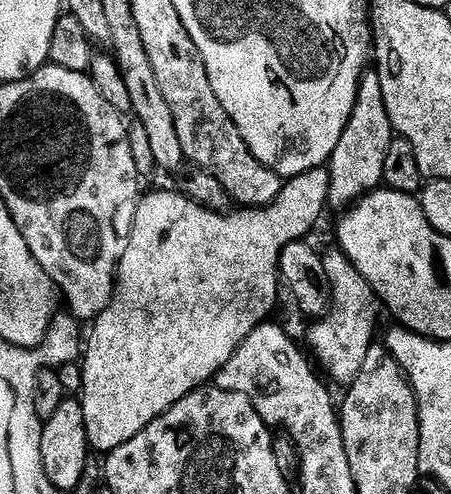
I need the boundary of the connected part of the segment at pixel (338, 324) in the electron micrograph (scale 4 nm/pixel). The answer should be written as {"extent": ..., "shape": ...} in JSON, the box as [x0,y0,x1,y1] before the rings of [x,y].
{"extent":[308,247,378,387],"shape":[[[334,247],[331,249],[322,256],[325,273],[330,275],[331,303],[325,316],[311,324],[308,341],[319,361],[317,364],[322,365],[327,373],[325,376],[341,387],[349,387],[359,377],[368,351],[374,344],[372,310],[378,307],[378,300],[374,289],[345,253]]]}

